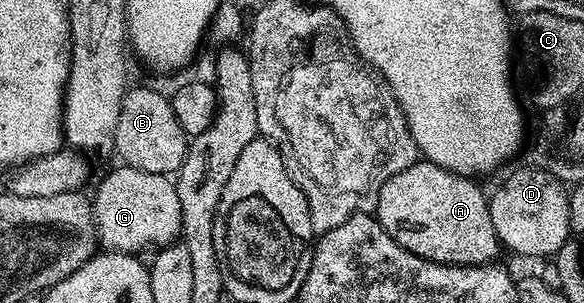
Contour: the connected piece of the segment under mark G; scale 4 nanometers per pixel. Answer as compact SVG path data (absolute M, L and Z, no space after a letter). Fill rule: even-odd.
M118 164L102 178L98 191L92 194L94 207L94 229L98 231L98 241L107 251L137 255L138 250L146 250L149 246L161 248L179 241L182 232L182 208L178 187L173 177L156 172L140 172L140 168L132 168Z

